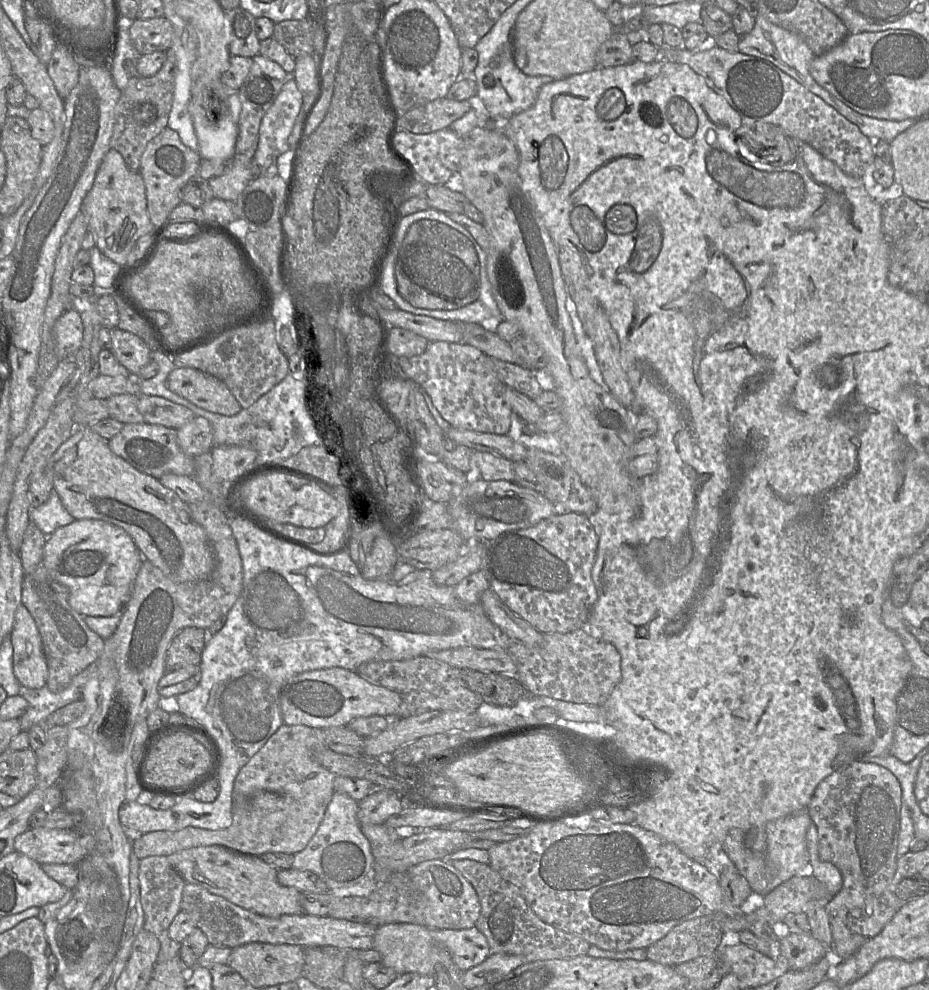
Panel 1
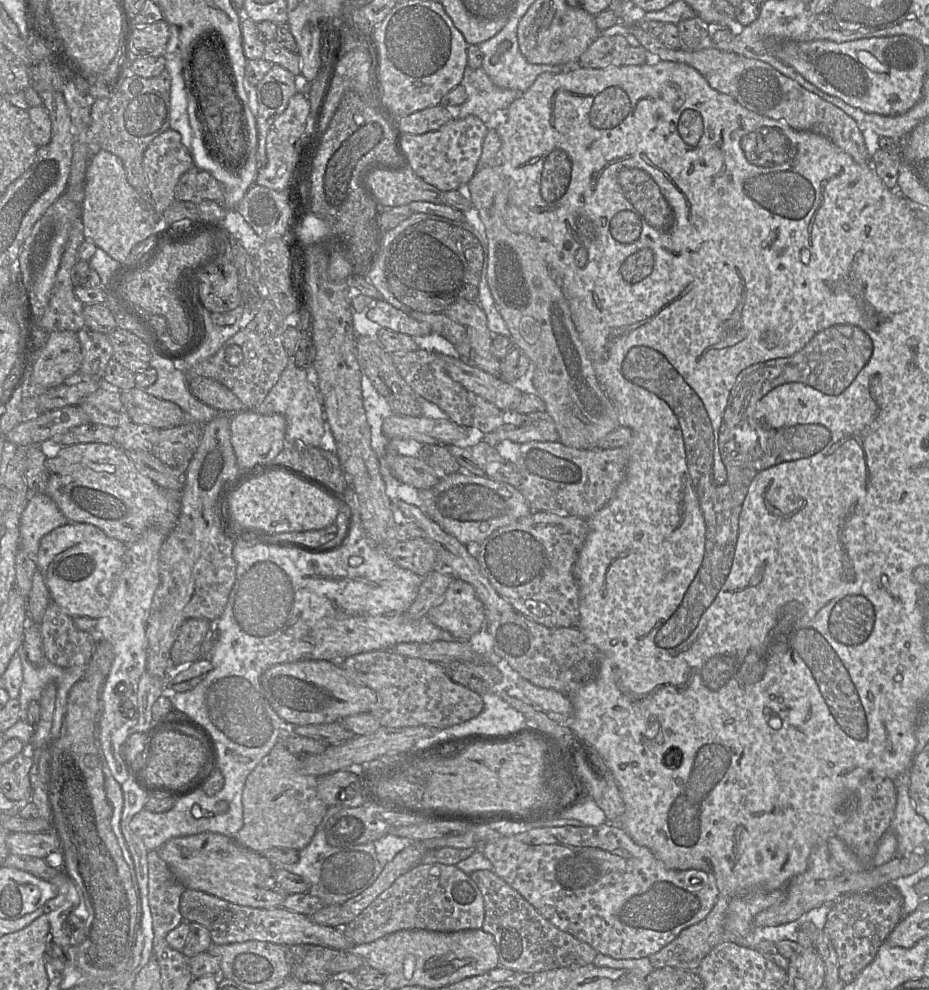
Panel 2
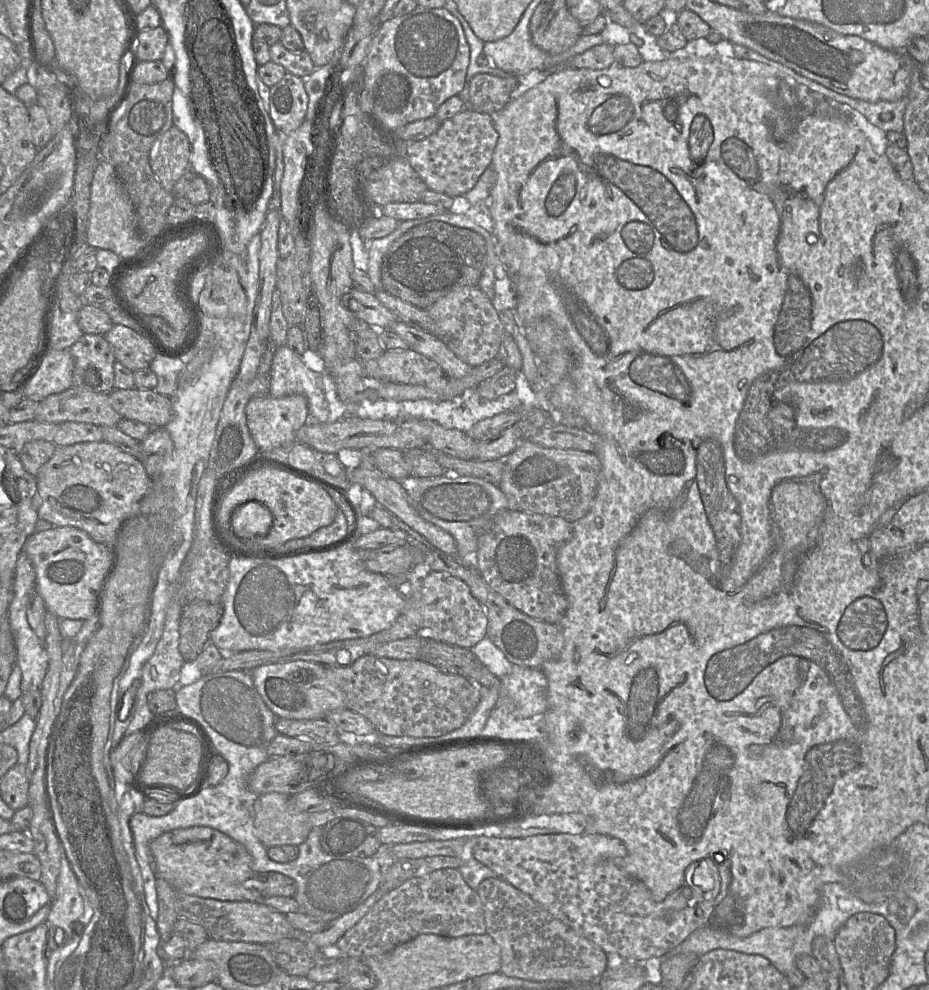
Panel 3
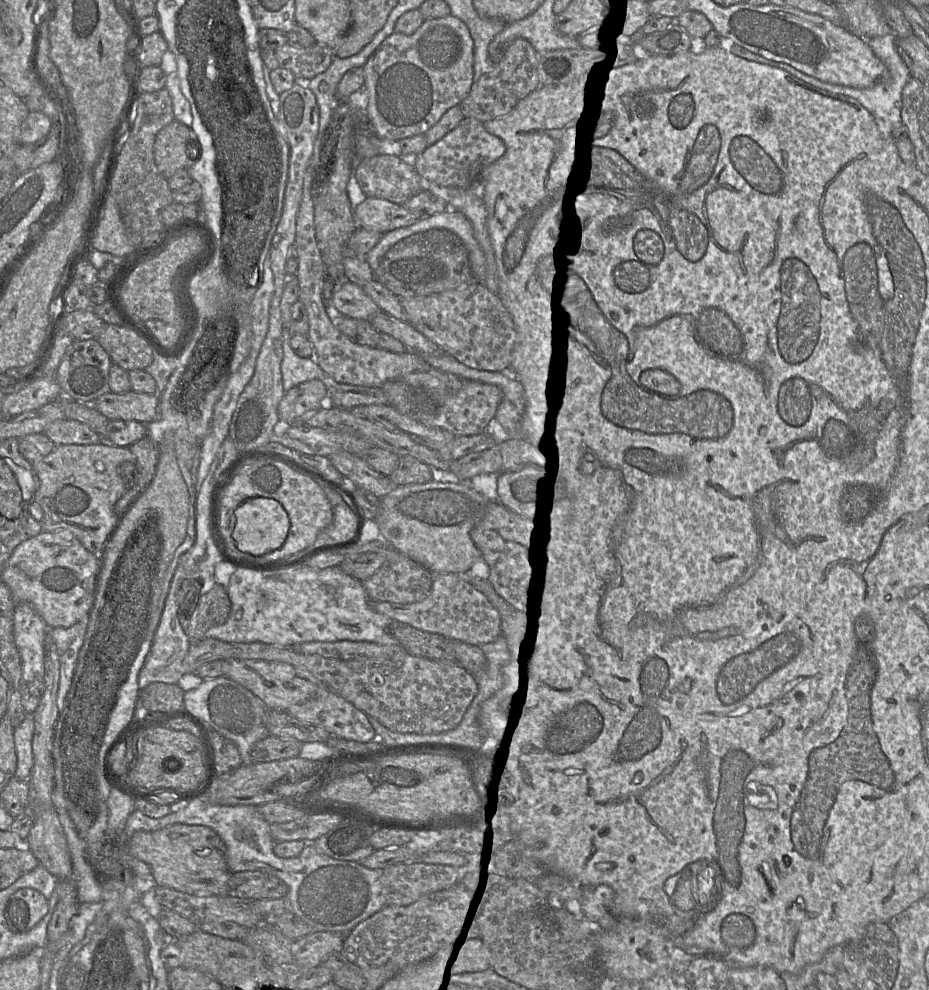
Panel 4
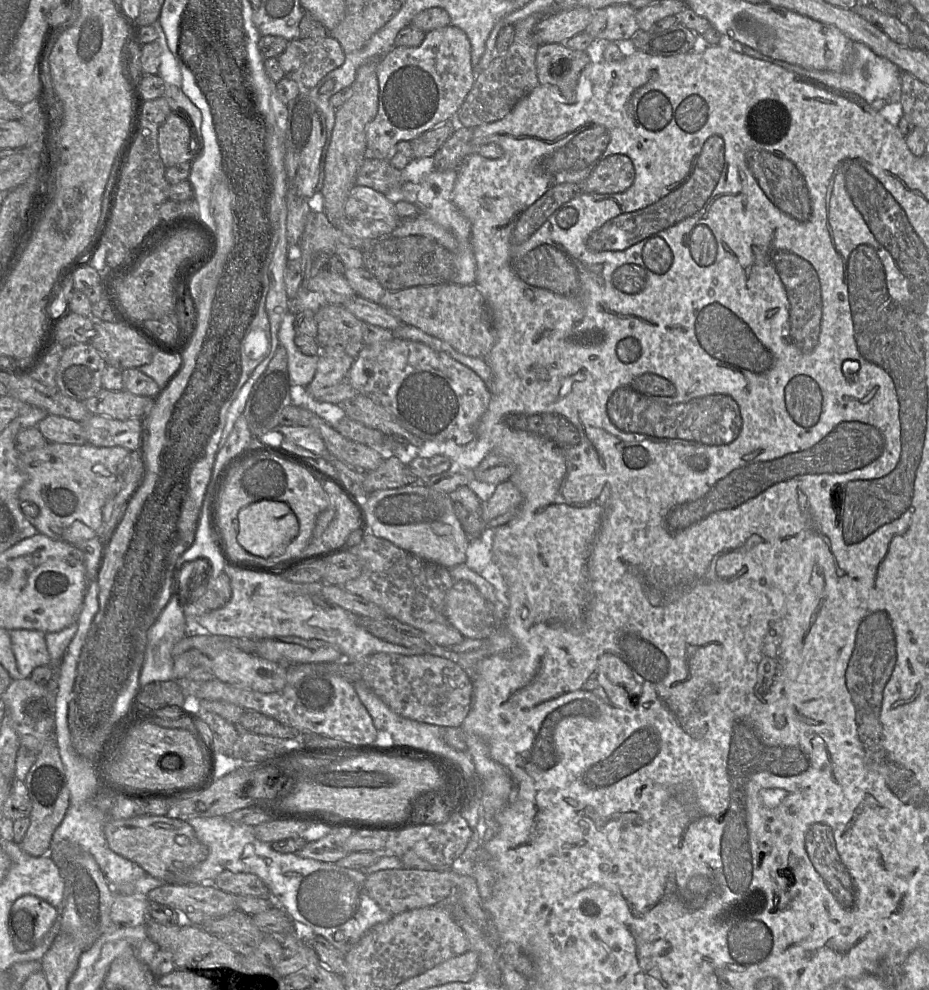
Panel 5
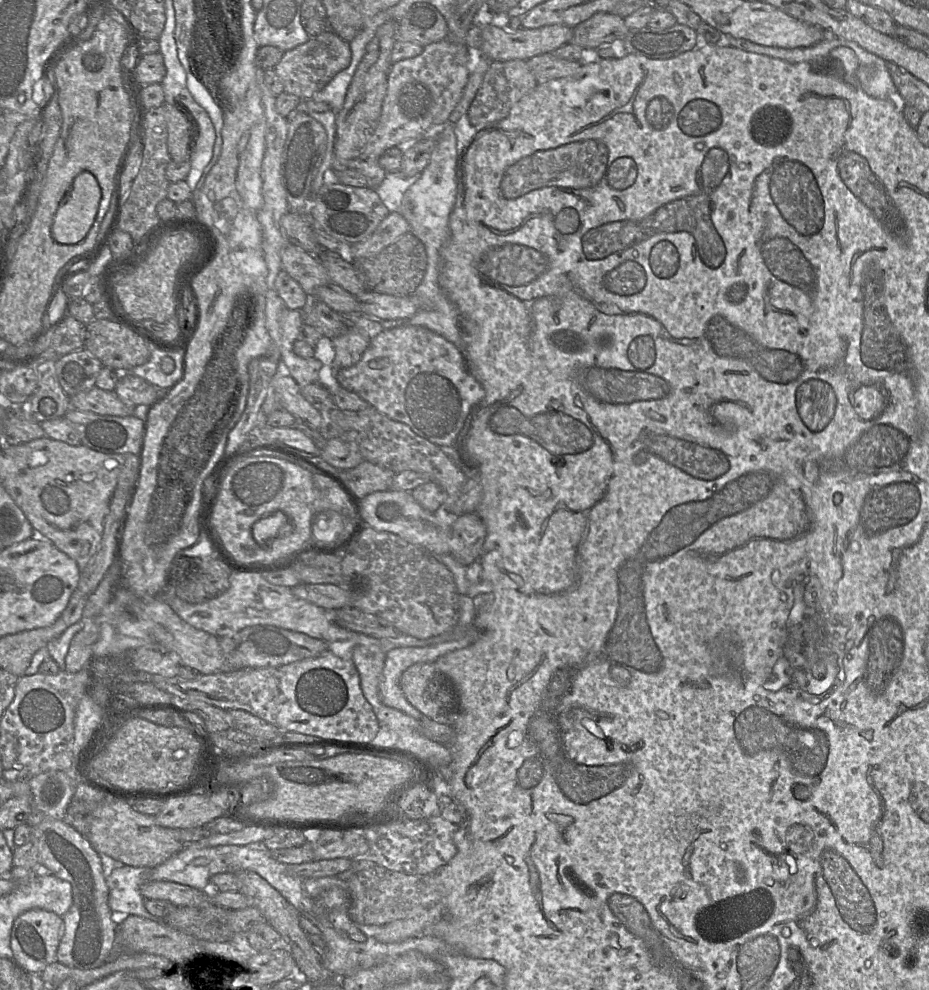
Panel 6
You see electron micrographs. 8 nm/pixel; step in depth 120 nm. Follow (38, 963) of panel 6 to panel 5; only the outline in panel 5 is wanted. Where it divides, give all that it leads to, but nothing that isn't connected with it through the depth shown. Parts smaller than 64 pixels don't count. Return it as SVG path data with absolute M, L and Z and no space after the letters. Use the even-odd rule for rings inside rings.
M24 895L16 899L8 919L15 948L26 952L37 947L57 918L56 907L39 897Z

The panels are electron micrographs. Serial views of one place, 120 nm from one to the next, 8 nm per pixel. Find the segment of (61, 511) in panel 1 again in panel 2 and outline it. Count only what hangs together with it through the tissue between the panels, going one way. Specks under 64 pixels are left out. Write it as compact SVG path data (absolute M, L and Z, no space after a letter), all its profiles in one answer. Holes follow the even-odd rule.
M31 494L20 519L20 548L36 563L41 539L70 521L47 494Z

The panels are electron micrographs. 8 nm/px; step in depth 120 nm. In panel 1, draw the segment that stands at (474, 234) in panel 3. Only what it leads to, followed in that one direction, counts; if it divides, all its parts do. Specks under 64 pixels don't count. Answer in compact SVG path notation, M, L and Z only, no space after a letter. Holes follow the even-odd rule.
M424 219L413 223L399 247L395 280L401 297L416 308L456 310L480 297L480 259L473 241L449 223Z

